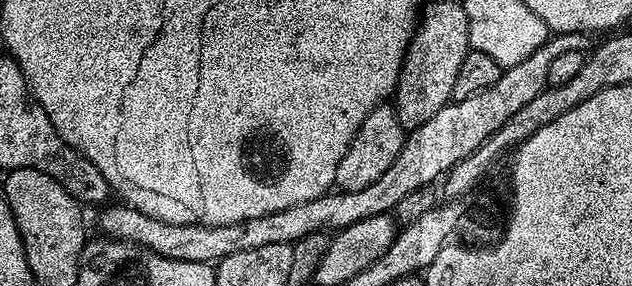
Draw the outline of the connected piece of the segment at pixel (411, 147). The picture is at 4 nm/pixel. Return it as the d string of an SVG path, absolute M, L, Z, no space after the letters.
M569 32L568 34L552 33L541 48L537 48L531 56L526 56L519 64L504 69L501 80L490 88L481 88L473 96L460 102L449 101L435 116L431 116L425 124L410 131L403 139L401 152L397 152L397 160L385 168L381 180L373 180L369 188L360 190L344 190L328 192L319 198L314 198L301 204L293 204L293 208L281 208L281 212L269 212L265 216L257 216L253 220L245 220L237 224L221 224L220 226L202 226L201 224L169 224L165 220L157 220L153 216L145 216L137 208L126 204L111 206L107 204L98 211L100 235L115 238L119 242L128 242L153 250L171 260L189 260L193 264L216 264L235 252L248 251L251 248L264 247L267 244L287 244L298 238L320 232L338 232L349 224L357 224L357 220L365 220L369 216L391 214L395 205L409 192L415 192L428 187L452 170L457 163L465 160L509 116L513 116L529 100L535 99L542 90L546 90L549 67L557 56L565 52L590 51L593 46L591 34L585 32Z

